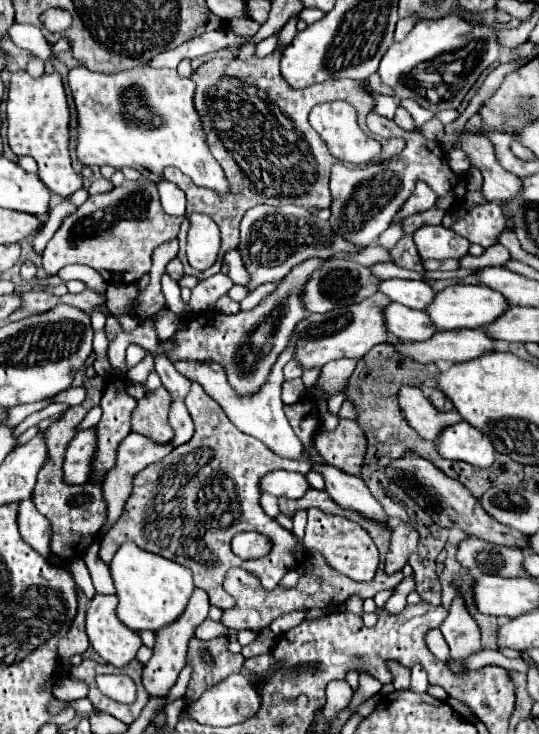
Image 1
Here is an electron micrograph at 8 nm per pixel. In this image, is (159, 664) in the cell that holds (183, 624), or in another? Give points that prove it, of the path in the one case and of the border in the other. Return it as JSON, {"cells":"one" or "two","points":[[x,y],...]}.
{"cells":"one","points":[[164,641]]}

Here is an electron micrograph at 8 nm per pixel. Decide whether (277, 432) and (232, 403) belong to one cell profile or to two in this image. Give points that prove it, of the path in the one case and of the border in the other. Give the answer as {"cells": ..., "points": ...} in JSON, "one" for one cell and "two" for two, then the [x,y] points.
{"cells":"one","points":[[272,431]]}

